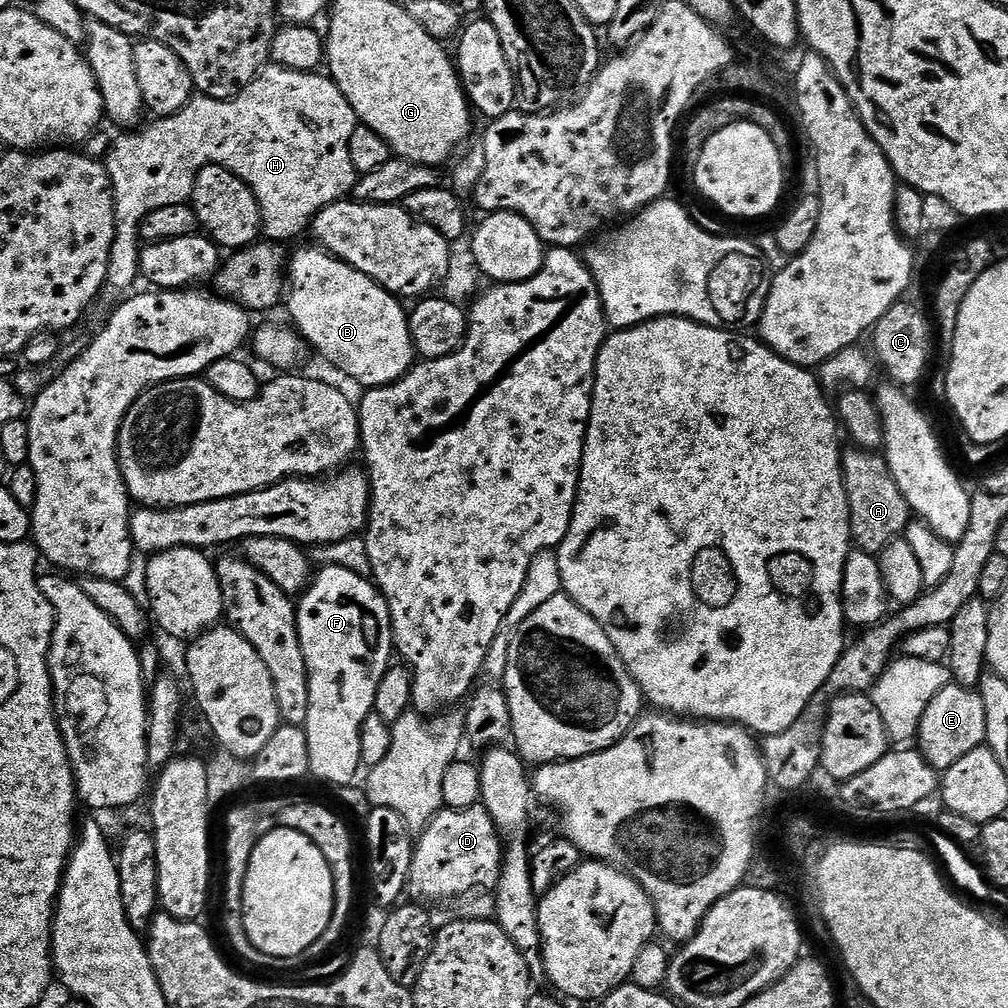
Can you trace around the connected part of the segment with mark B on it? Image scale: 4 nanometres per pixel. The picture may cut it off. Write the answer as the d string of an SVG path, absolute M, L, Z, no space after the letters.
M319 246L311 247L300 248L293 256L291 253L286 264L286 304L288 300L295 331L303 336L311 351L313 348L326 363L333 364L354 383L361 384L361 389L381 388L402 379L418 360L408 325L409 313L400 305L403 303L366 274L354 270Z

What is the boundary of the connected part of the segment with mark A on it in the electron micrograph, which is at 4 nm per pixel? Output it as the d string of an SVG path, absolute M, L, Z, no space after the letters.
M852 446L841 455L840 469L844 472L844 489L848 499L848 509L852 519L852 543L859 551L879 554L891 540L903 537L904 528L910 519L910 509L902 490L898 490L898 482L894 482L894 474L890 474L888 461L879 451Z

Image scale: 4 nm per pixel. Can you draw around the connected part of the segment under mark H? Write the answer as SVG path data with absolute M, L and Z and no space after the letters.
M268 66L234 100L215 100L196 94L185 108L178 110L178 114L162 116L151 122L153 124L145 123L139 130L120 134L106 159L112 196L116 199L116 233L108 263L109 289L117 288L127 293L127 288L141 279L141 222L152 211L164 206L189 203L196 175L205 164L217 164L230 170L252 188L260 207L262 236L268 242L285 242L303 232L305 235L312 227L312 219L326 206L345 199L358 179L354 162L350 162L350 134L354 134L358 123L356 115L342 90L319 71L295 72L289 68Z

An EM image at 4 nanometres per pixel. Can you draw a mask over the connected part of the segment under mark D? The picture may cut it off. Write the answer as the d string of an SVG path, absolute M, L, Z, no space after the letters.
M483 804L469 808L444 808L415 841L406 892L416 902L452 900L467 892L475 893L487 889L484 888L487 884L488 887L495 886L500 881L503 862L502 837L494 826L494 818L490 818Z

